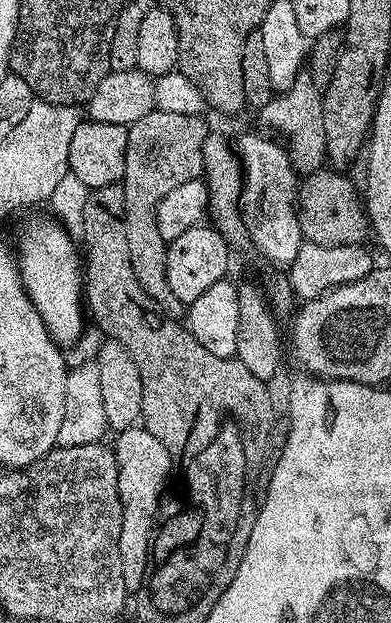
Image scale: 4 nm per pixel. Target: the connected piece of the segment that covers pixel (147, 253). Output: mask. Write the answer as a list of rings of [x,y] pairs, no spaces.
[[[155,110],[144,114],[144,118],[128,127],[126,165],[120,183],[124,194],[122,225],[128,238],[130,265],[146,297],[166,314],[181,313],[184,305],[174,297],[166,281],[168,242],[160,238],[160,230],[156,230],[156,206],[160,206],[160,198],[176,190],[176,186],[184,186],[184,182],[199,179],[203,175],[202,147],[208,129],[202,119],[201,115],[170,114]]]

